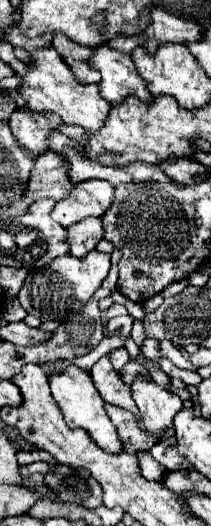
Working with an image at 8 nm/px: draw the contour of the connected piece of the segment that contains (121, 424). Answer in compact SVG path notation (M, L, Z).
M104 405L110 421L114 423L114 427L118 429L118 437L122 441L122 451L126 453L136 453L136 451L148 451L148 447L152 447L158 441L155 437L140 429L138 425L138 417L130 411L126 411L124 407L118 405Z

